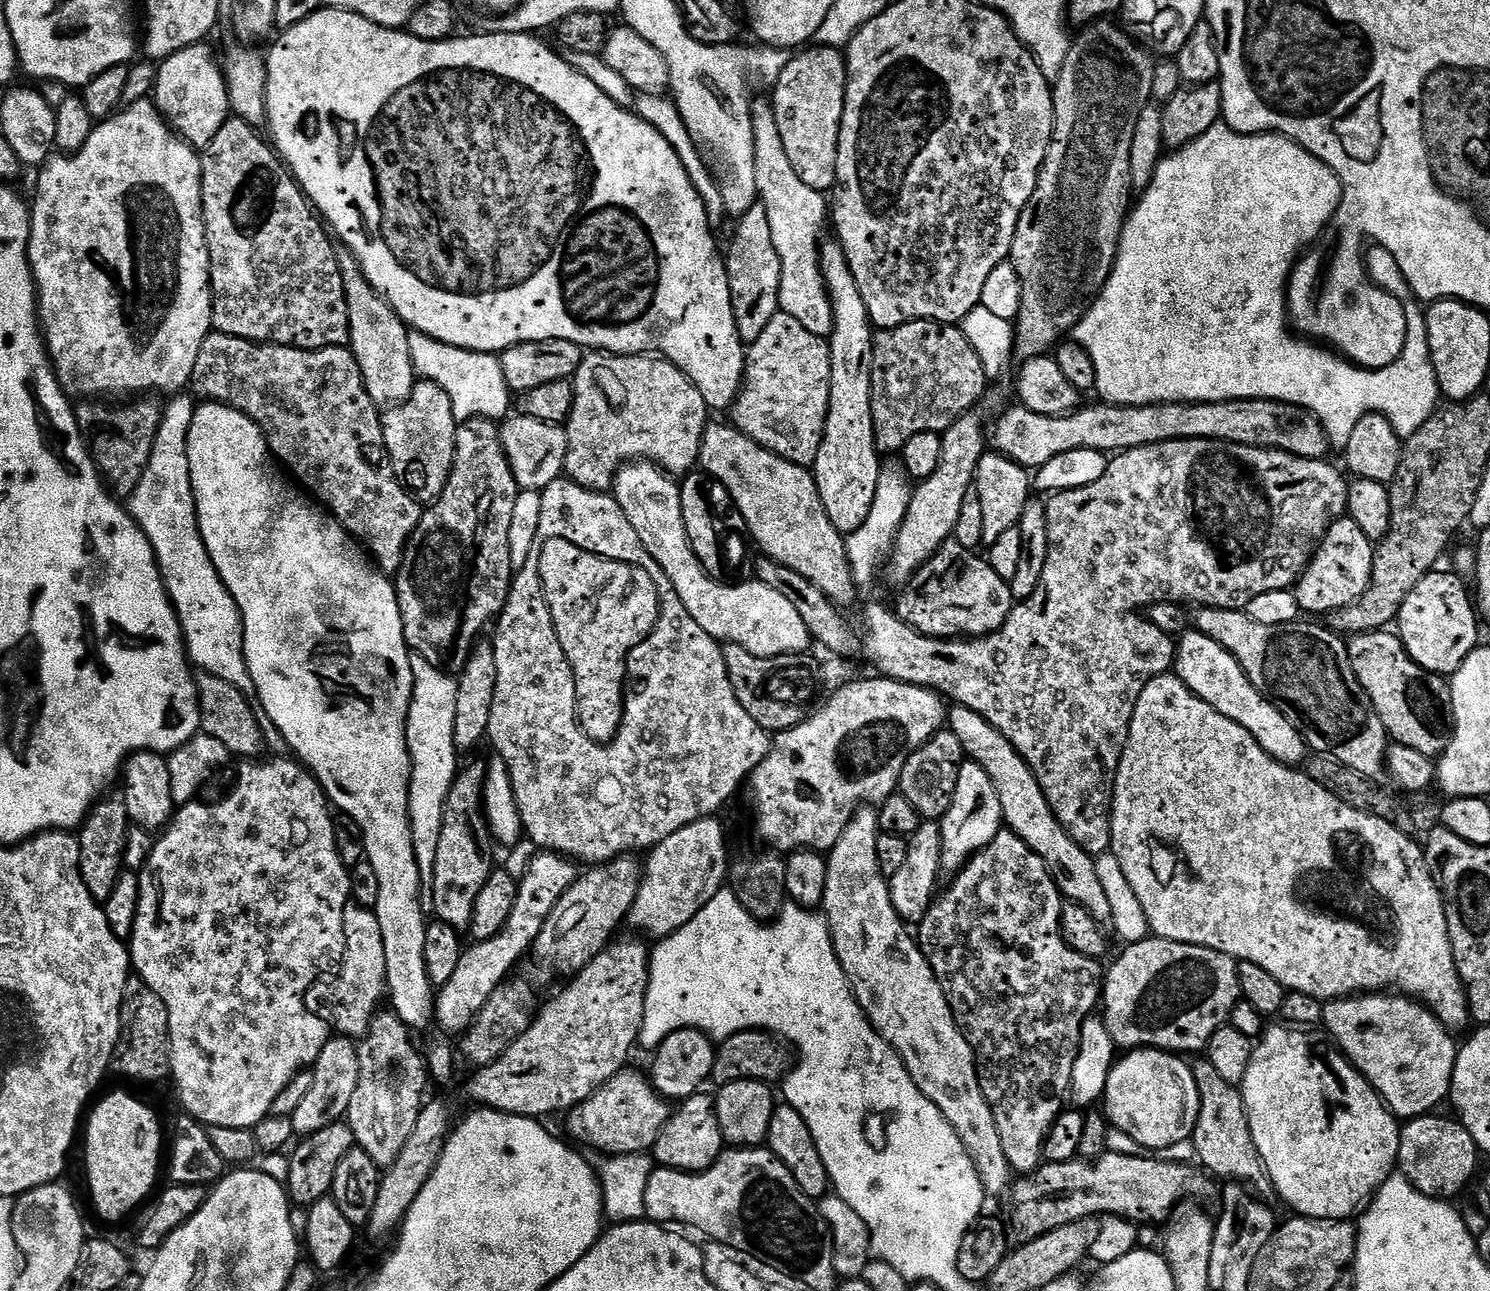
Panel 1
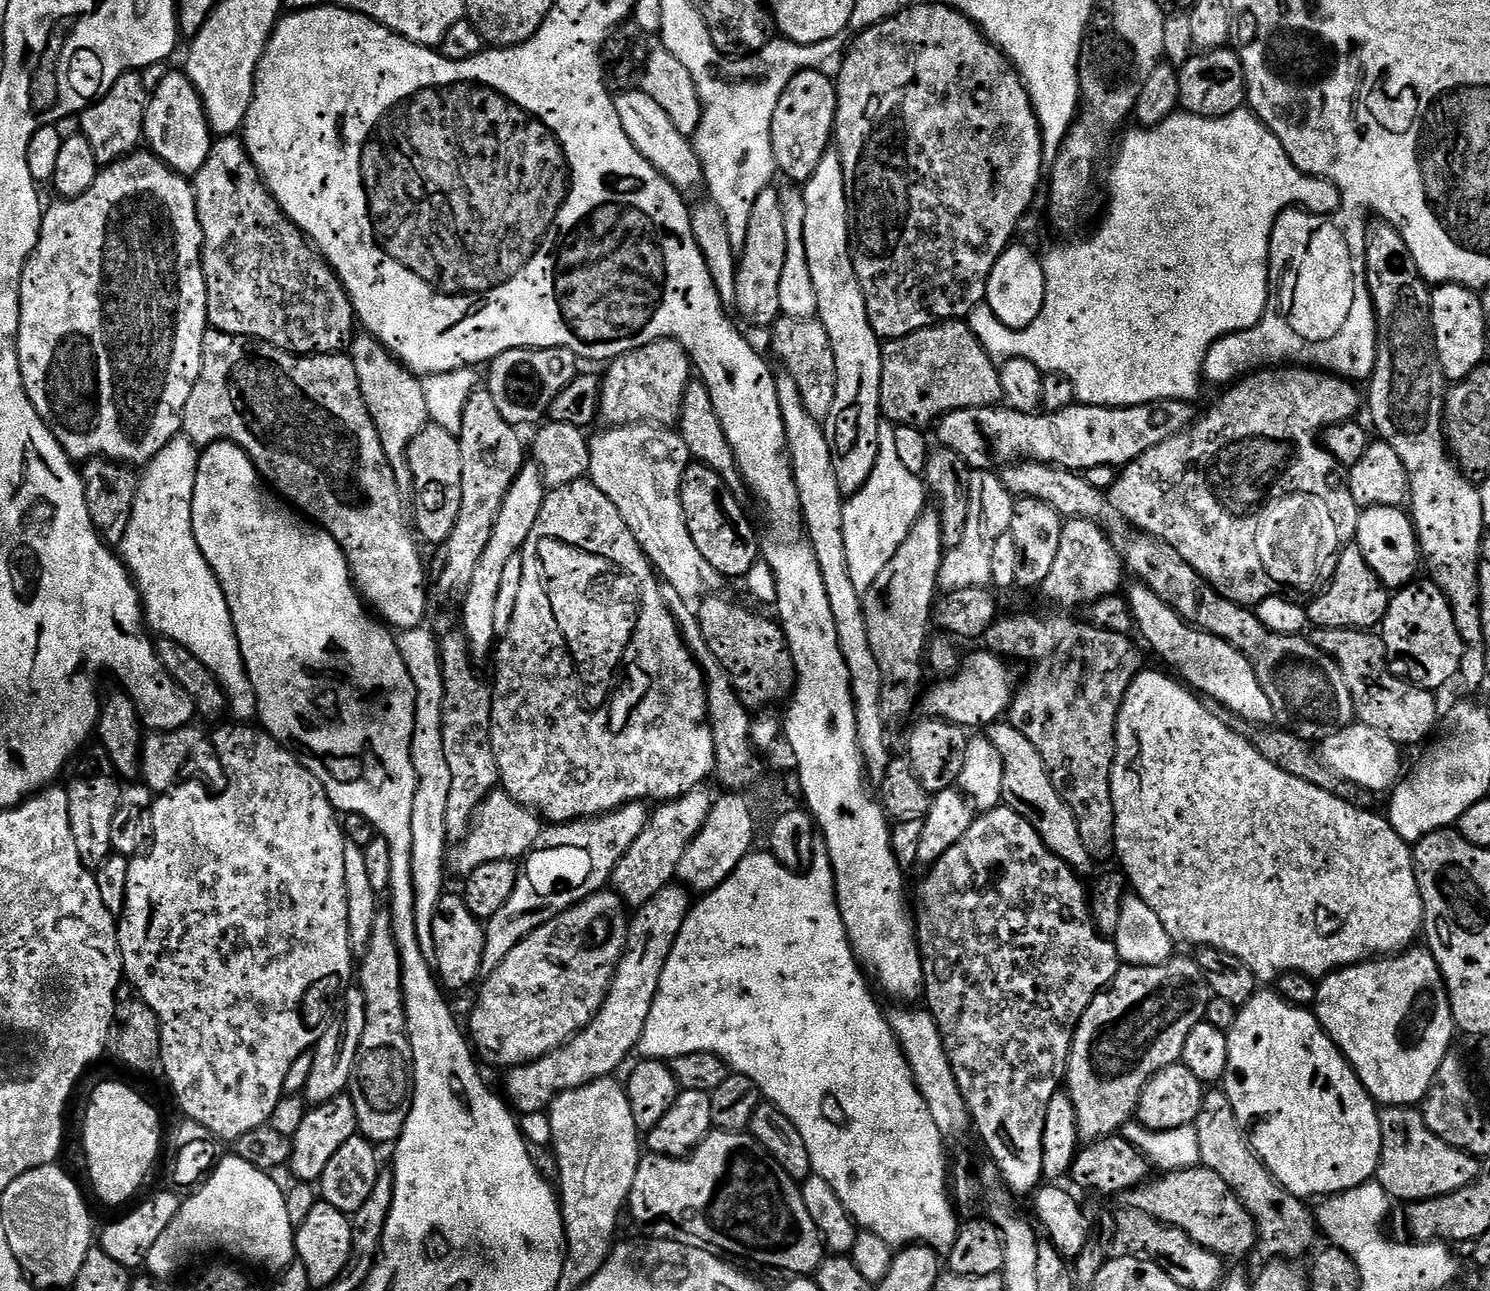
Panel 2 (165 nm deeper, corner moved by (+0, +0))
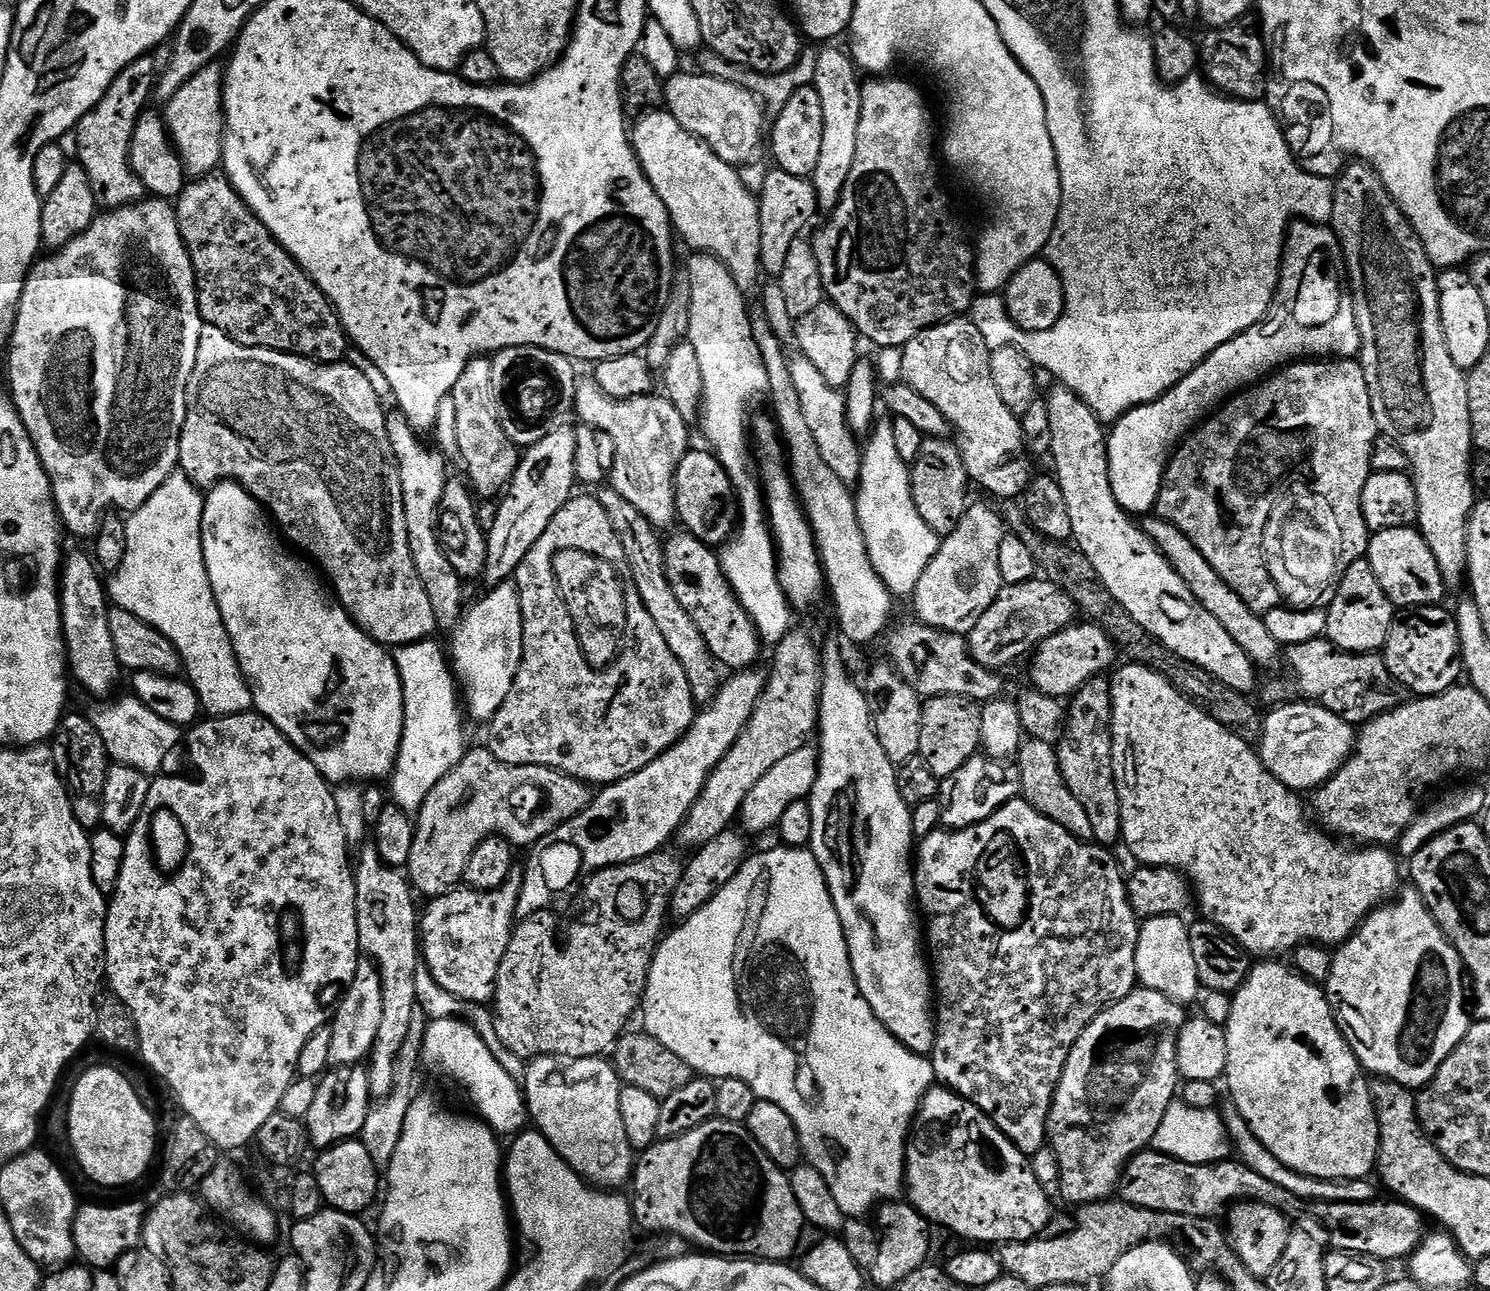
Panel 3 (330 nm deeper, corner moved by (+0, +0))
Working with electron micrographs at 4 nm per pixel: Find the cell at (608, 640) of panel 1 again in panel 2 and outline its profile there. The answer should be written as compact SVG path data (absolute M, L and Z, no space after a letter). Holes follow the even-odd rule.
M543 537L538 543L538 554L544 583L548 585L550 606L568 643L587 703L592 706L607 705L613 691L612 679L616 676L616 667L619 664L621 667L628 643L636 633L640 585L631 571L610 563L604 556L590 554L586 548L576 548L564 538Z

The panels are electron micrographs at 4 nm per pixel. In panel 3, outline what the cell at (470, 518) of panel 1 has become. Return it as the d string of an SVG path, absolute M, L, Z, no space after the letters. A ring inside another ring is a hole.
M487 355L469 360L466 370L462 370L462 376L458 378L458 382L454 382L450 393L454 402L459 459L464 460L464 468L468 471L467 483L477 497L499 497L512 481L512 475L516 473L522 455L521 449L510 438L506 438L502 426L498 426L498 414L494 414L492 405L491 369L492 361Z

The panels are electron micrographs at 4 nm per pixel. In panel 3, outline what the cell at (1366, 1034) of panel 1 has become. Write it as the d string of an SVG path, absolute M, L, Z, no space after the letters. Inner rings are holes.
M1411 886L1405 888L1404 893L1401 891L1395 898L1389 899L1381 904L1379 908L1374 909L1365 918L1363 924L1343 944L1335 949L1332 965L1330 966L1330 978L1326 985L1326 995L1333 1012L1336 1013L1336 1022L1340 1026L1340 1033L1343 1034L1344 1041L1351 1046L1353 1054L1360 1059L1360 1066L1365 1073L1371 1074L1376 1078L1393 1080L1413 1090L1419 1090L1431 1082L1438 1070L1438 1066L1442 1066L1442 1062L1454 1051L1458 1046L1458 1042L1462 1042L1462 1038L1468 1032L1470 1017L1468 1017L1467 1010L1464 1009L1466 969L1460 963L1460 955L1456 953L1456 947L1444 937L1444 931L1430 914L1430 910L1425 906L1424 899L1421 898L1419 892Z

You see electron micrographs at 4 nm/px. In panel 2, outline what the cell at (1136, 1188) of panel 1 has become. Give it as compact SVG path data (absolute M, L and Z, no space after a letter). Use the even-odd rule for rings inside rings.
M1197 1166L1183 1168L1180 1172L1165 1172L1157 1177L1157 1180L1149 1179L1127 1193L1127 1207L1142 1210L1142 1214L1150 1214L1150 1218L1163 1224L1173 1224L1190 1234L1194 1242L1224 1258L1248 1256L1252 1247L1257 1247L1256 1219L1214 1170Z

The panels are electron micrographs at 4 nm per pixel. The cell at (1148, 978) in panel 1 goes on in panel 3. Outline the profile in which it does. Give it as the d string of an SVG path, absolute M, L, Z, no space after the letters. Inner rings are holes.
M1137 986L1129 996L1099 1012L1074 1042L1052 1099L1046 1140L1057 1160L1058 1191L1075 1206L1109 1199L1119 1185L1124 1165L1155 1141L1166 1110L1178 1096L1176 1038L1186 1019L1184 1012L1185 1005L1176 1000Z

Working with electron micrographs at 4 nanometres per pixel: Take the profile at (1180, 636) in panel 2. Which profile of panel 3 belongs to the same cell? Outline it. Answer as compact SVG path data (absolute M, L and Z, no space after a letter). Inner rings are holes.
M1052 386L1046 395L1050 414L1052 446L1050 457L1056 481L1062 486L1062 498L1070 514L1071 539L1094 566L1097 578L1122 602L1126 614L1142 626L1166 650L1194 662L1206 674L1214 674L1226 686L1245 694L1256 688L1258 669L1252 660L1226 634L1218 618L1190 598L1186 582L1170 566L1155 542L1145 534L1143 527L1115 500L1108 474L1105 425L1092 413L1090 406L1068 388Z

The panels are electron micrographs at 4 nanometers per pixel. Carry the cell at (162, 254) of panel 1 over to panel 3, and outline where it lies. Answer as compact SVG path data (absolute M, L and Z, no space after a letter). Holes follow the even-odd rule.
M145 198L139 204L101 211L92 225L74 237L65 248L55 249L46 256L33 264L20 295L20 310L16 314L16 325L12 327L10 343L6 349L7 387L10 389L11 402L32 436L38 458L50 478L61 525L67 531L69 528L76 536L92 538L105 513L109 510L120 514L135 512L144 505L146 498L150 498L150 494L154 494L154 490L158 490L158 486L162 486L162 482L166 482L166 478L170 478L172 472L177 471L180 462L180 435L188 409L188 383L198 358L198 342L205 323L200 317L196 297L194 266L190 262L190 254L176 221L175 207L169 201Z

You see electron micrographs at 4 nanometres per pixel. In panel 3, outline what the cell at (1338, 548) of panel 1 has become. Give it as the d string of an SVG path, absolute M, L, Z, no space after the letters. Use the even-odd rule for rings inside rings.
M1367 559L1355 560L1345 570L1331 593L1331 600L1332 605L1326 608L1326 639L1341 652L1379 653L1390 634L1394 605L1386 590L1378 586L1378 578L1374 578Z

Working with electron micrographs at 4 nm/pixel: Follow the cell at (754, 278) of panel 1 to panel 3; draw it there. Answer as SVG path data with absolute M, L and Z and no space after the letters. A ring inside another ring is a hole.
M773 167L765 175L764 184L760 187L760 267L769 277L779 278L786 266L786 257L790 254L790 246L801 235L800 232L818 212L816 191L811 179L786 174L781 168Z

